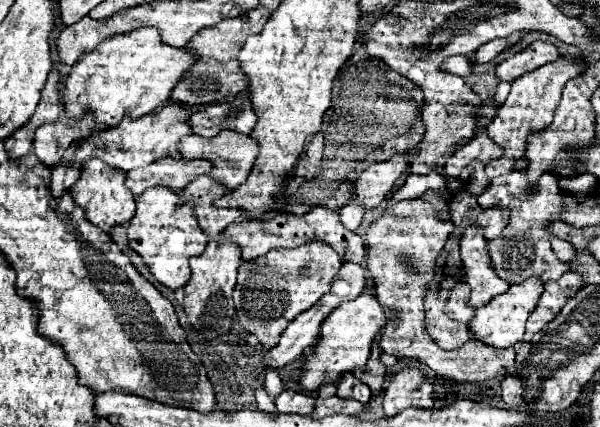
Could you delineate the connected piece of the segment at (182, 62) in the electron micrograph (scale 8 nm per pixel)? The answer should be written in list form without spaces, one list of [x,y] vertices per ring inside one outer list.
[[[141,28],[113,36],[85,54],[67,76],[63,88],[67,118],[81,118],[85,112],[93,112],[99,124],[117,126],[125,112],[129,112],[131,118],[155,112],[167,102],[169,92],[189,70],[189,64],[193,64],[193,56],[189,56],[185,48],[167,46],[157,28]]]

